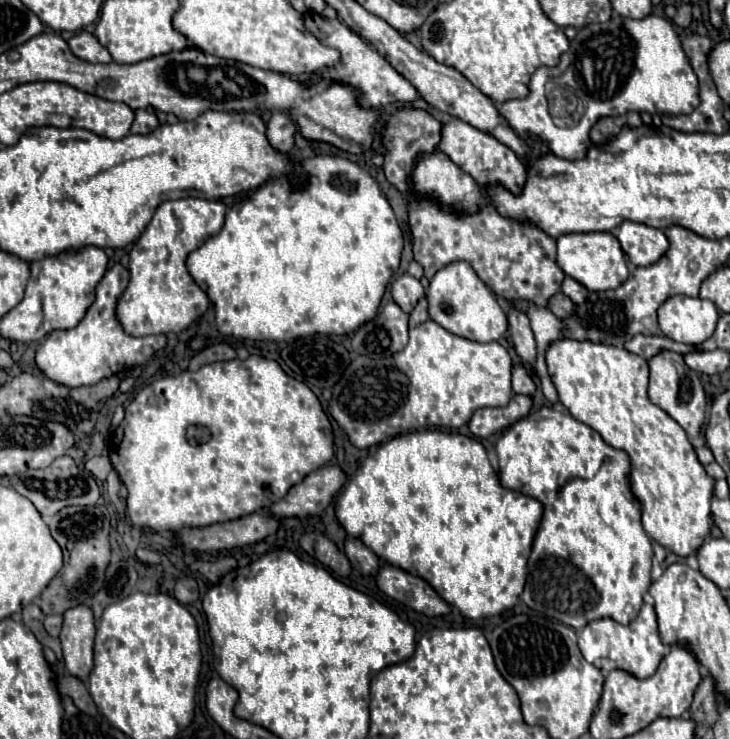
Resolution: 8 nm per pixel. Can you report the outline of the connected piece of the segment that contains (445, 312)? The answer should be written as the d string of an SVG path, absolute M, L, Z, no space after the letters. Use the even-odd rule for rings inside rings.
M459 260L441 268L429 282L427 288L429 318L443 326L447 332L463 336L475 342L493 342L499 340L507 330L507 316L499 306L495 294L479 280L473 268Z

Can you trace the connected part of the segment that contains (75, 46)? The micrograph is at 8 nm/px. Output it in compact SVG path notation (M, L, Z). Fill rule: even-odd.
M83 32L83 34L77 34L77 36L69 38L69 48L71 48L71 52L73 52L77 58L81 58L81 60L85 60L85 62L109 64L109 62L113 60L113 58L109 56L109 52L107 52L107 50L97 42L97 38L95 38L93 34L89 34L89 32Z

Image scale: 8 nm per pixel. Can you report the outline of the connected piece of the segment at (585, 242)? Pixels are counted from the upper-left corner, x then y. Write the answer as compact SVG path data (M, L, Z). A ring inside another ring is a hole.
M581 232L581 234L563 234L557 238L557 264L559 268L583 284L587 290L613 290L619 288L627 276L627 260L621 252L621 244L609 232Z

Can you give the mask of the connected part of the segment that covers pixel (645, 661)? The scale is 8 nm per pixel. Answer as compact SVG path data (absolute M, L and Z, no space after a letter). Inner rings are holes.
M643 604L639 616L627 626L623 626L611 618L601 618L601 620L589 622L579 632L577 642L579 642L579 648L585 656L585 660L591 662L593 666L597 666L599 670L603 670L603 672L625 670L637 678L653 676L661 658L665 656L665 646L659 638L659 630L657 630L657 614L651 604Z

